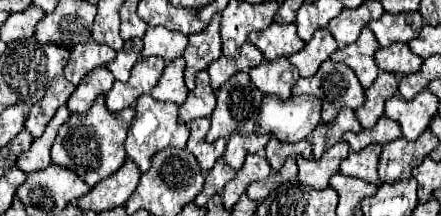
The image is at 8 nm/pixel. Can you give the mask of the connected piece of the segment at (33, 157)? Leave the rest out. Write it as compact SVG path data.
M62 105L56 115L52 117L52 121L46 125L46 131L42 133L42 137L34 139L30 149L20 153L20 157L16 159L16 167L22 169L24 173L30 173L30 171L38 171L38 169L46 169L50 165L50 147L54 143L54 137L60 129L60 125L68 119L70 111Z

